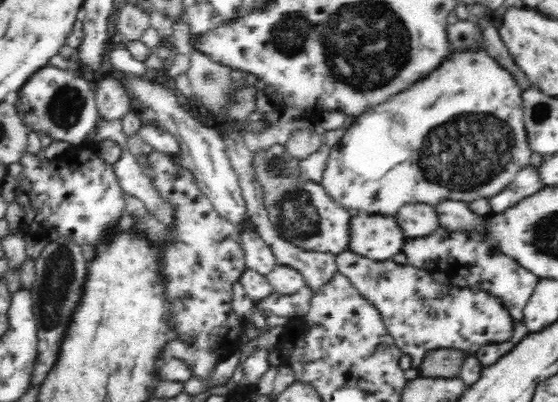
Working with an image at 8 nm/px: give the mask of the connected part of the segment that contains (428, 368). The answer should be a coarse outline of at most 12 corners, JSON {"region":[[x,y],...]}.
{"region":[[429,350],[418,366],[424,378],[456,378],[465,353]]}

